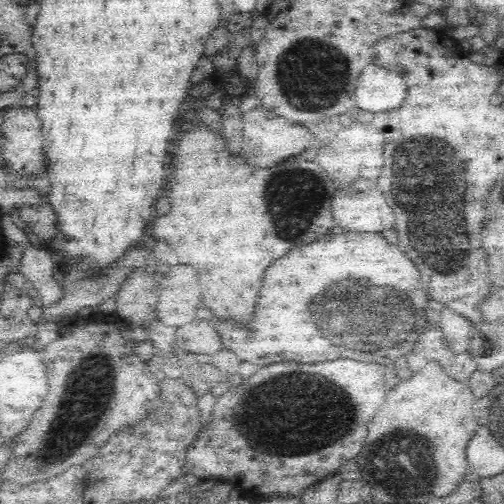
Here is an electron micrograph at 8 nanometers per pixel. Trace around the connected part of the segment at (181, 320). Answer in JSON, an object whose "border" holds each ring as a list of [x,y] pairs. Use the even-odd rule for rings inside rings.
{"border":[[[171,268],[159,287],[156,311],[163,324],[177,328],[196,316],[202,300],[198,296],[198,276],[194,268]]]}

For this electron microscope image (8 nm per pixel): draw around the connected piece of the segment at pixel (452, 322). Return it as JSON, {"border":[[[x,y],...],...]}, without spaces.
{"border":[[[444,307],[440,311],[440,329],[453,355],[467,352],[474,332],[473,326],[459,314]]]}

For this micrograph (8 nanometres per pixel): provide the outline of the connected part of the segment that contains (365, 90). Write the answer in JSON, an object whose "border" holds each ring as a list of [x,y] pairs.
{"border":[[[370,64],[358,80],[358,104],[370,112],[386,112],[398,108],[408,95],[409,87],[400,72]]]}

